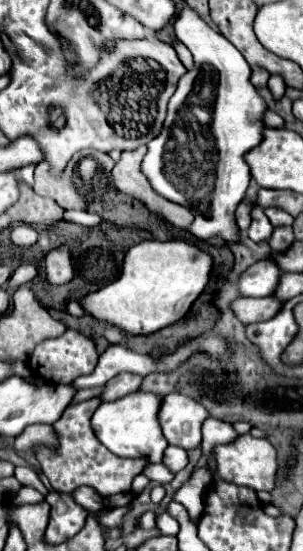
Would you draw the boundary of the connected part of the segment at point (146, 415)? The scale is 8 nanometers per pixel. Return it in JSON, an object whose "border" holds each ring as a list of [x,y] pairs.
{"border":[[[130,393],[122,399],[102,403],[91,418],[91,427],[96,439],[118,457],[142,457],[150,463],[160,463],[162,453],[168,447],[160,427],[158,427],[158,407],[160,395],[156,393]]]}

